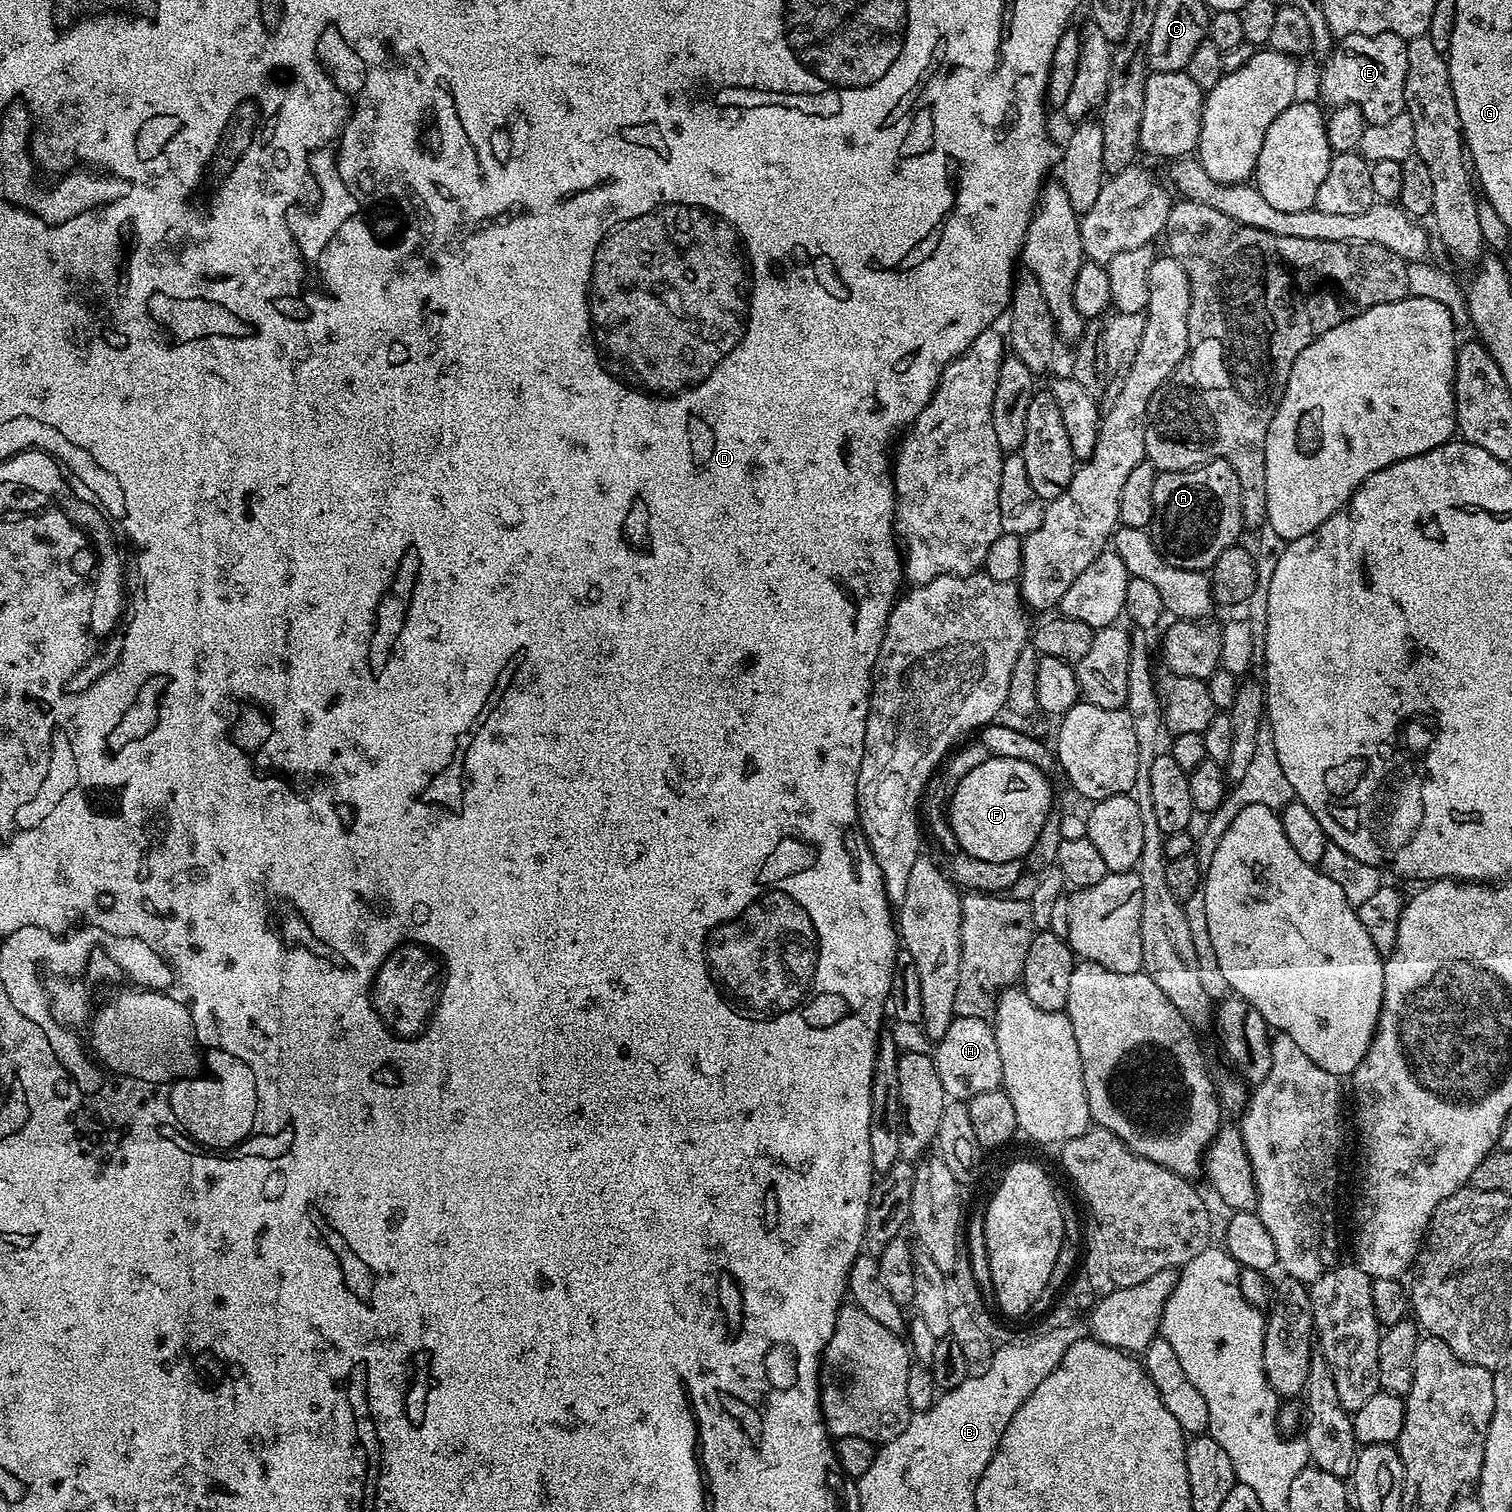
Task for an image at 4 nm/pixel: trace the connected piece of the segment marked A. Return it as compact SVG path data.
M1224 460L1157 475L1150 535L1170 566L1195 572L1211 569L1218 554L1237 543L1243 522L1238 474Z

